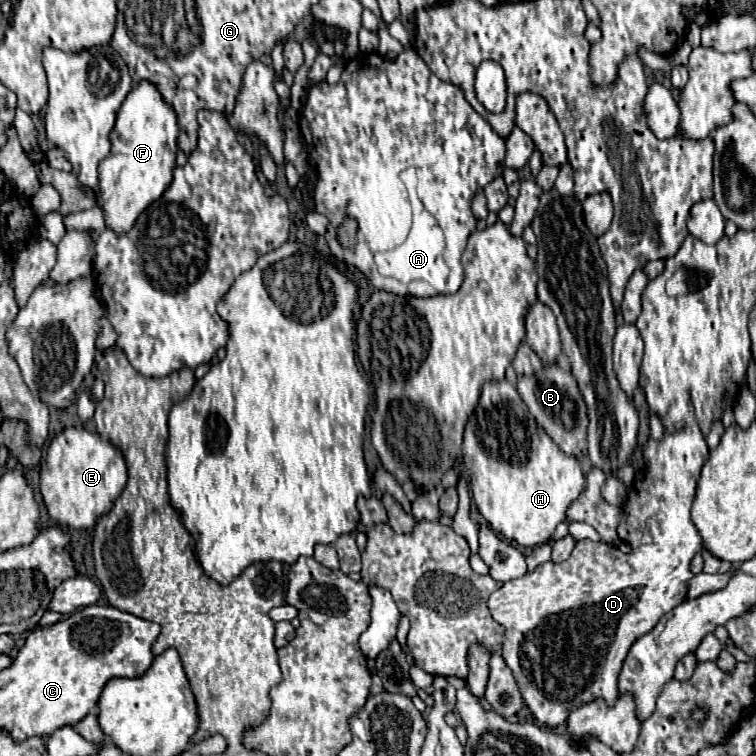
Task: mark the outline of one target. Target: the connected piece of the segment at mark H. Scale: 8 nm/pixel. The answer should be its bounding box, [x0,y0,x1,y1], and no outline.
[462,380,586,548]

